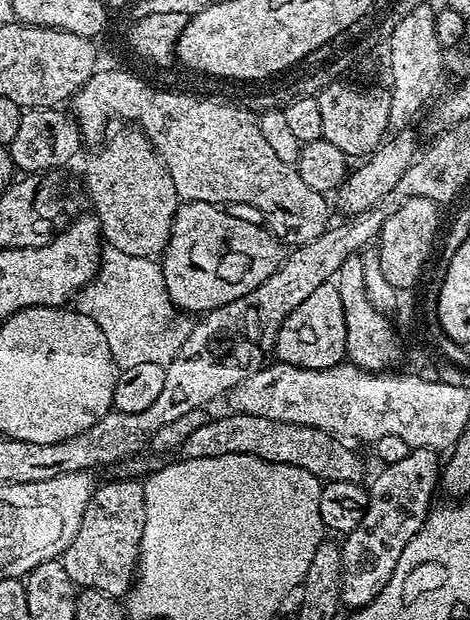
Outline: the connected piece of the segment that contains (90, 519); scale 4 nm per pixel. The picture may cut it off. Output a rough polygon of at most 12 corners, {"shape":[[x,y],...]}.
{"shape":[[135,481],[100,484],[61,558],[75,586],[123,599],[145,527]]}

